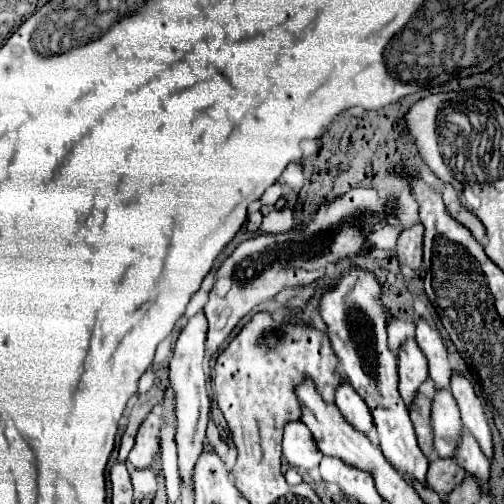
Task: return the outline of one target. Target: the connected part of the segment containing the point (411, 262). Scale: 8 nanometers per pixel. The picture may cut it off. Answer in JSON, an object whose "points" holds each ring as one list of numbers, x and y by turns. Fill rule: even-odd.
{"points":[[416,222,412,228,408,228,400,234,398,244,396,244,398,256,412,270,418,270,422,264,422,242,424,242,422,238,424,238,424,226,420,222]]}

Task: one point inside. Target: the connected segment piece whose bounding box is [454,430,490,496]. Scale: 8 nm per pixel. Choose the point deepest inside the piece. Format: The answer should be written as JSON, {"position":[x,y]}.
{"position":[468,455]}

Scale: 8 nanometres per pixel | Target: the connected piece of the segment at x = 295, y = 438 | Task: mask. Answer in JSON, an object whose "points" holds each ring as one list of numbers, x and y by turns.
{"points":[[290,422,284,428,284,456,294,468,304,468,306,472,318,468,322,452,314,444,310,430,302,422]]}

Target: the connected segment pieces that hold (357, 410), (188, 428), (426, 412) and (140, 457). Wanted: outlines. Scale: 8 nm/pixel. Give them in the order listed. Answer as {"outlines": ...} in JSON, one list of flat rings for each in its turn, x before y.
{"outlines":[[[342,384,336,390,336,406,340,408,342,416,358,430,368,434,370,430,374,430,374,418,370,416,370,410,366,408,366,402,354,392,354,388,350,388,350,384]],[[202,310,188,320,188,324,182,328,174,356,170,360,170,386,174,390,176,400,176,448,178,448,178,470,184,488,192,490,192,474,194,464,198,456,202,454,202,442,206,438,206,426,208,426,208,412,210,412,210,400,206,392,206,374,204,374,204,340,206,340,206,318,202,316]],[[422,384,418,390,418,396,414,396,414,404,410,404,410,420,414,424,418,446,426,456,432,454,432,428,430,428,430,396,432,396,434,384]],[[148,414,148,418,140,424,136,434,136,444,128,454,128,462,136,468,148,468,154,454,158,452,158,438,160,438,162,418,156,414]]]}

